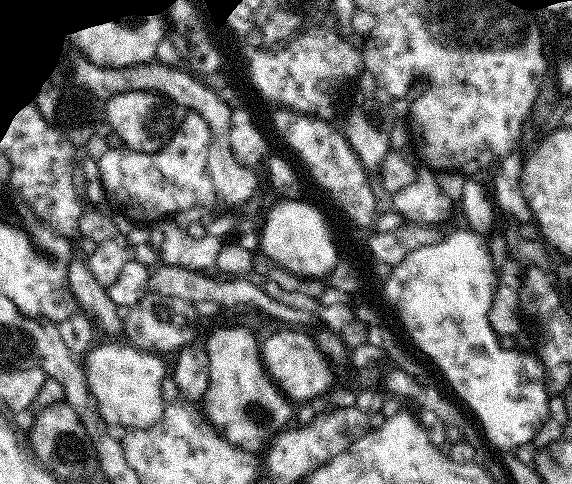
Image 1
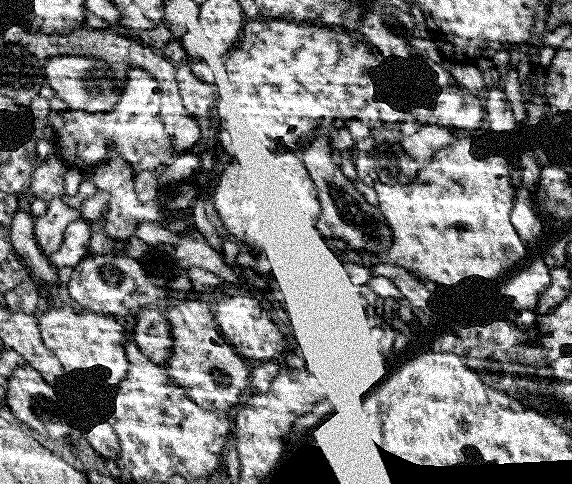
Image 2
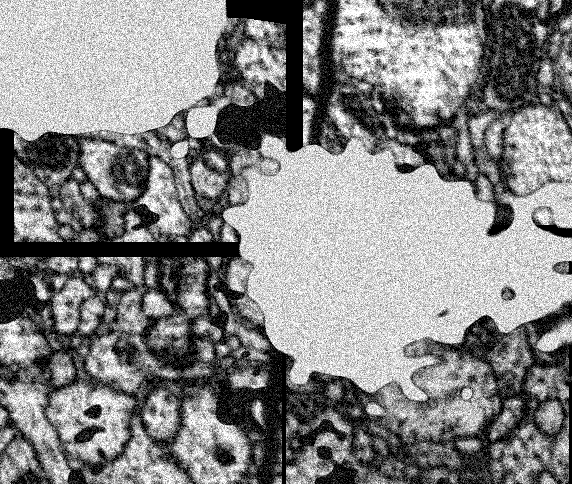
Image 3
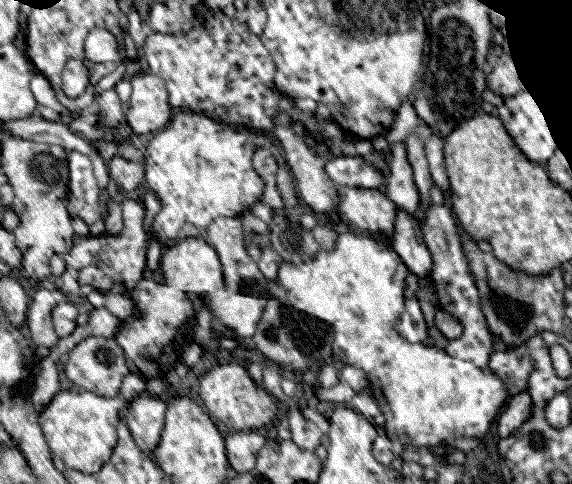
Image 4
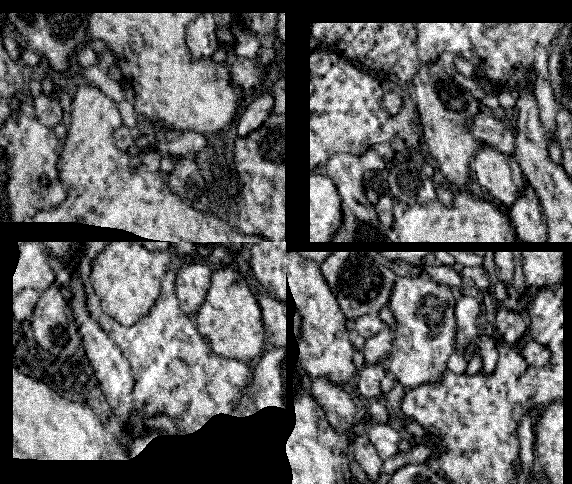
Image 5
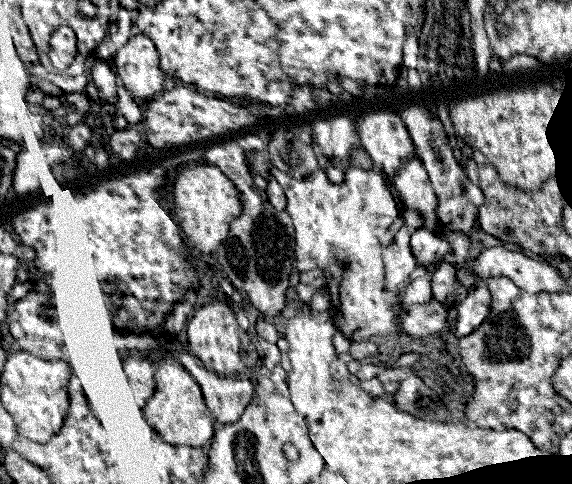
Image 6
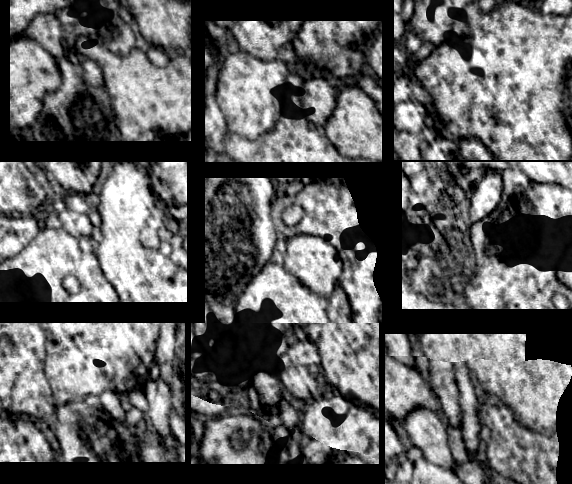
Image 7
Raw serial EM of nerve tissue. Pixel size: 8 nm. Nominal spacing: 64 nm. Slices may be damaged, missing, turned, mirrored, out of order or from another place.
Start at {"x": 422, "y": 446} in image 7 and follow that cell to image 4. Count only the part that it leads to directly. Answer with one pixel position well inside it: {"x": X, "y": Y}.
{"x": 408, "y": 242}

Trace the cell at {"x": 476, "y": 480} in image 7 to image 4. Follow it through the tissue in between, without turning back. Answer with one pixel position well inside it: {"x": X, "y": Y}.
{"x": 452, "y": 329}

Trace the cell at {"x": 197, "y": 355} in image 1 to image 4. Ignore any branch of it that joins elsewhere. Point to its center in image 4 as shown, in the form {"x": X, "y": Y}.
{"x": 146, "y": 416}

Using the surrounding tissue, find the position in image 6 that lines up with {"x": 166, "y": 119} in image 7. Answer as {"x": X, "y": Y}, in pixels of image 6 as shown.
{"x": 342, "y": 248}

